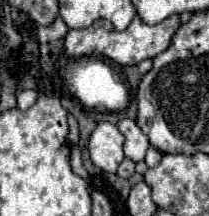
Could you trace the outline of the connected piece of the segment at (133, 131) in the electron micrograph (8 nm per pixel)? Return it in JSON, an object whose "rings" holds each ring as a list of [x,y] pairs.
{"rings":[[[122,119],[120,123],[118,123],[118,129],[120,129],[120,133],[124,135],[124,155],[126,155],[126,159],[130,159],[130,161],[134,161],[134,163],[138,163],[138,161],[142,161],[144,159],[144,155],[146,155],[146,151],[148,151],[148,147],[150,147],[150,143],[148,143],[148,137],[140,131],[140,127],[132,121],[132,119]]]}

